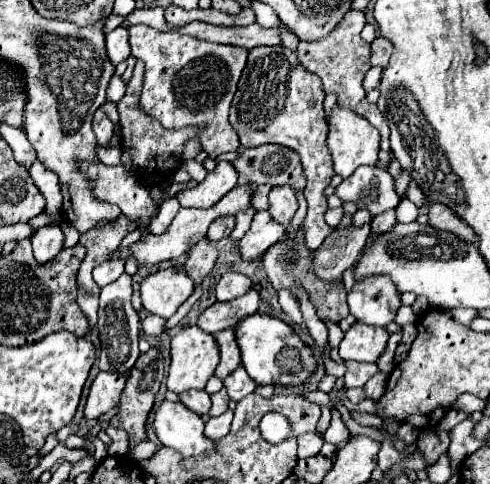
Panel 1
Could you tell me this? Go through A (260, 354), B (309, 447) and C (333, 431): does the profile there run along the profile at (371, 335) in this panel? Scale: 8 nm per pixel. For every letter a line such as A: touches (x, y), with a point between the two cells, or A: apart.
A: apart
B: apart
C: apart

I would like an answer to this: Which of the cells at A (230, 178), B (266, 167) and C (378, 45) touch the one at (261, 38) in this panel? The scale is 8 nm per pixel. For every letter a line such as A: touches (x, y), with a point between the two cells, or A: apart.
A: apart
B: apart
C: apart

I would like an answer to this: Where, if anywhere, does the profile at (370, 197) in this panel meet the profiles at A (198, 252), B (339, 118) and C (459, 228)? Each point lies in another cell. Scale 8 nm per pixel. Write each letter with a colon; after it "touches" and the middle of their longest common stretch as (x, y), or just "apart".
A: apart
B: touches (357, 167)
C: apart

